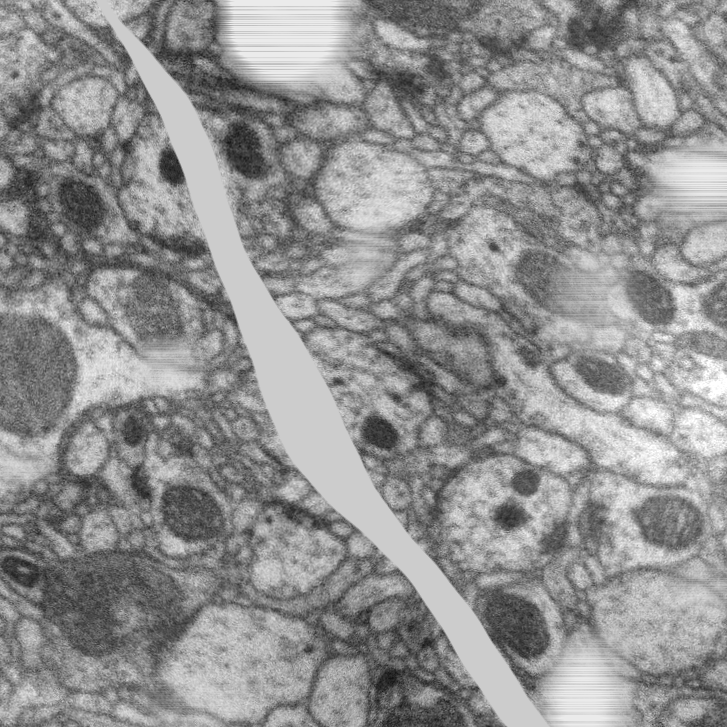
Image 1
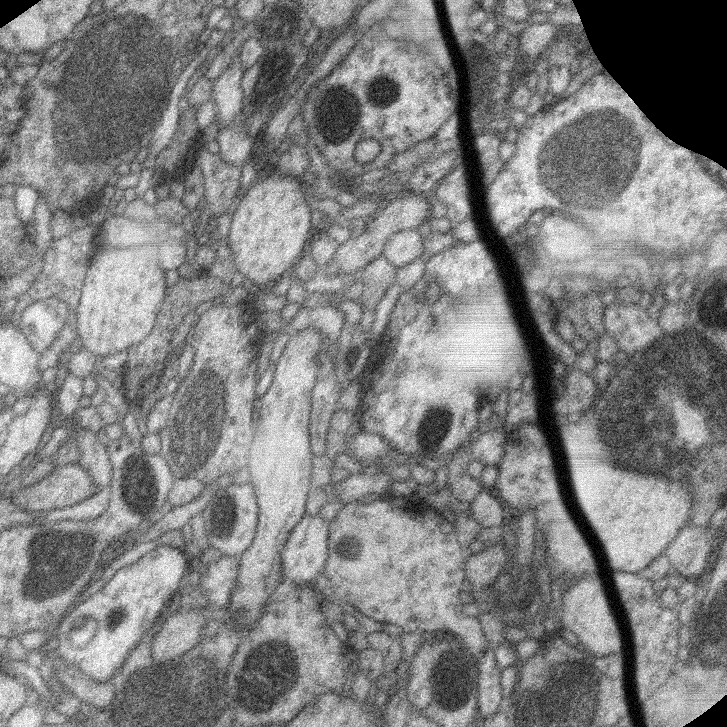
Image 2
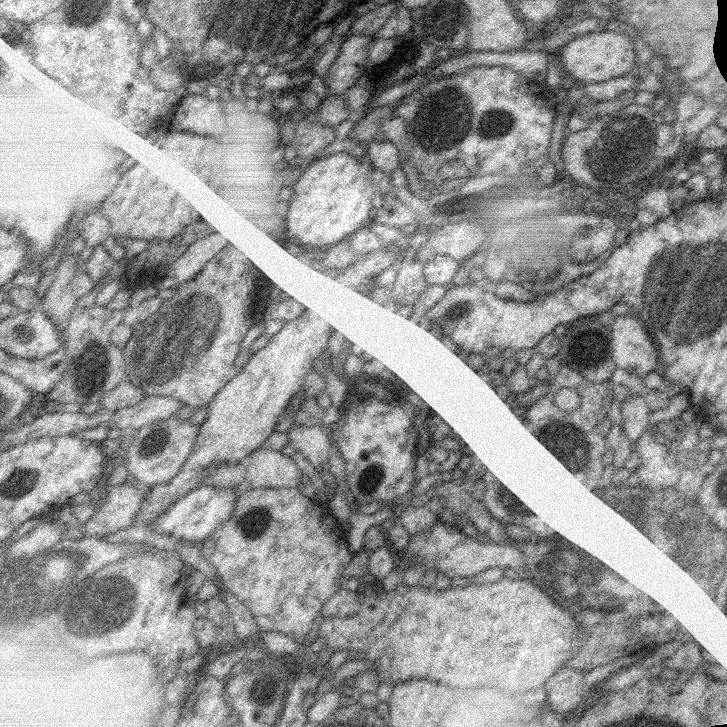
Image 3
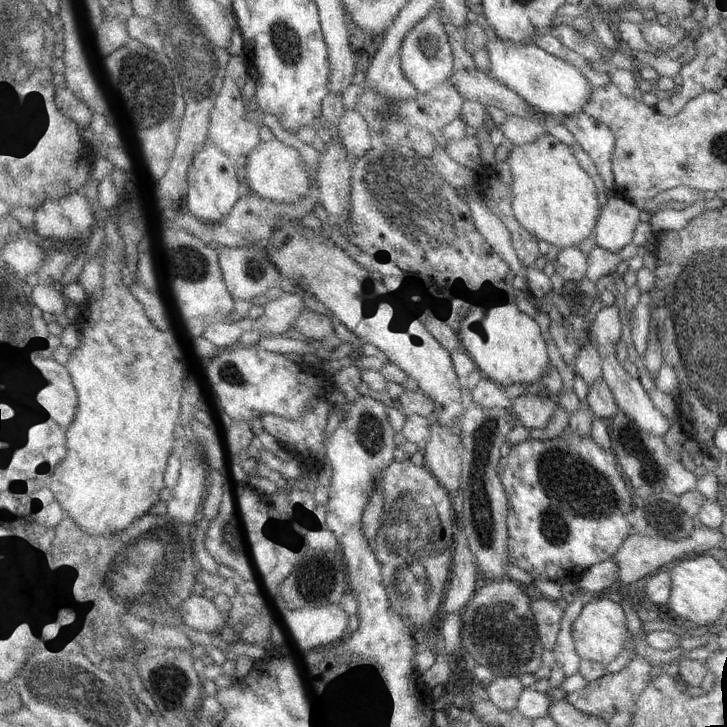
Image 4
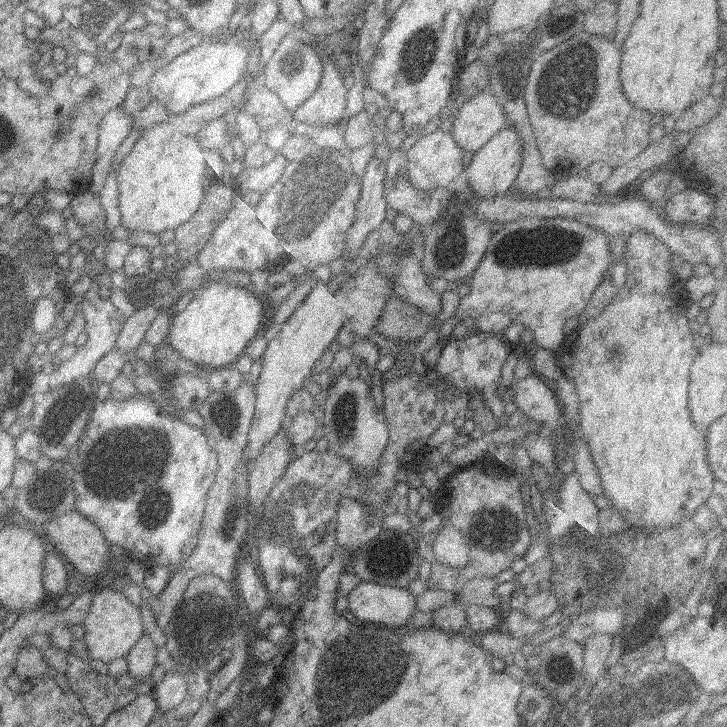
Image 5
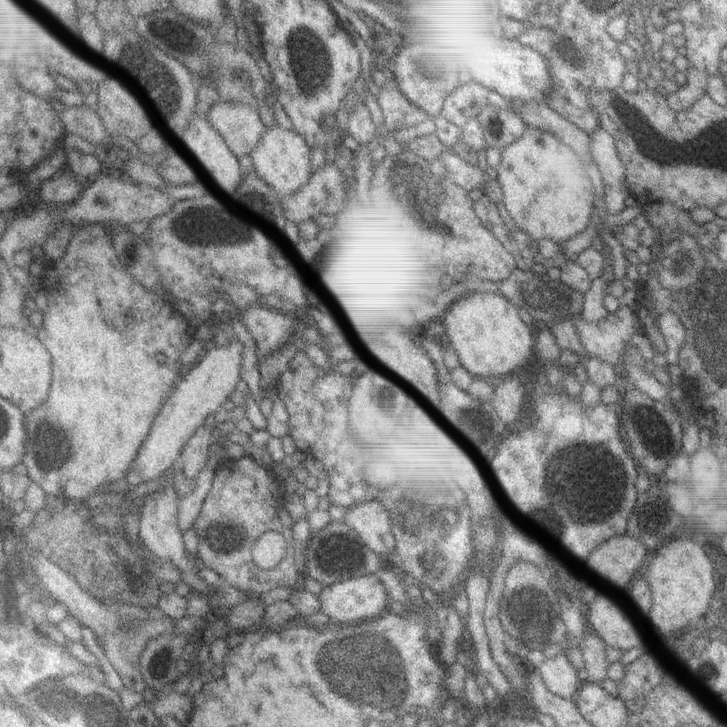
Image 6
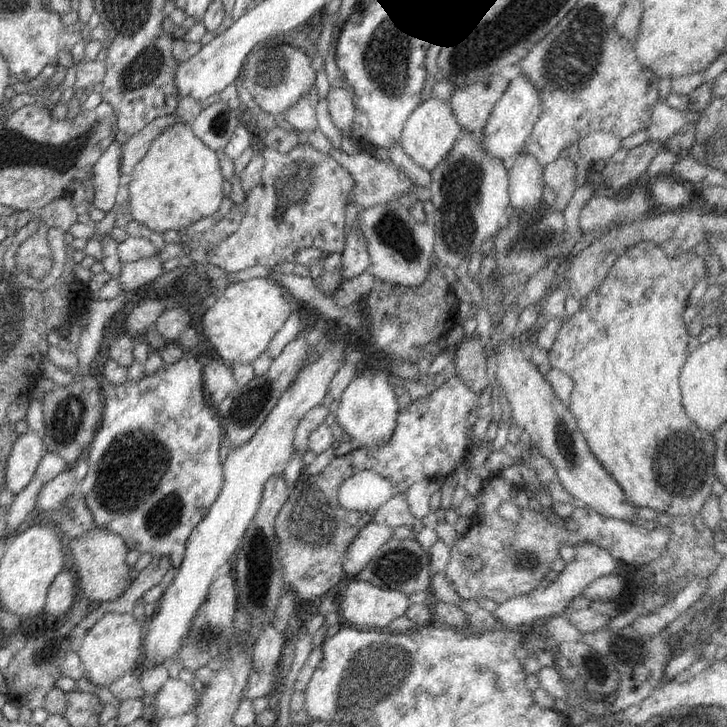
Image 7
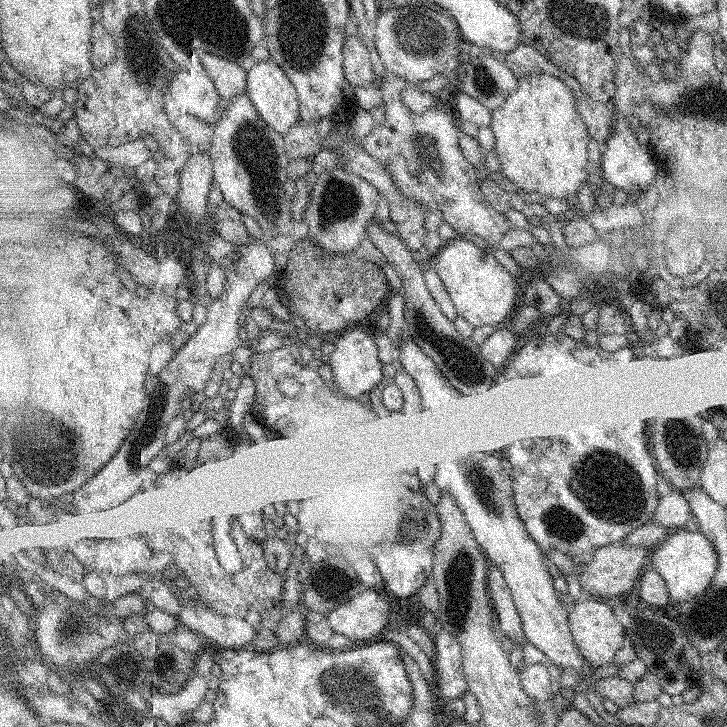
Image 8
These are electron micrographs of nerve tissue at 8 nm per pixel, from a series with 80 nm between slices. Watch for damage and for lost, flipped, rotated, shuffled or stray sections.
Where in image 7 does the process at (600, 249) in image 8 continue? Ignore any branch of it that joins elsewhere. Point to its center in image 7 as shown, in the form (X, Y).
(135, 274)

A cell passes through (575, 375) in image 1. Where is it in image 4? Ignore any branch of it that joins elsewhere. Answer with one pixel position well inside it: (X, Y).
(276, 171)

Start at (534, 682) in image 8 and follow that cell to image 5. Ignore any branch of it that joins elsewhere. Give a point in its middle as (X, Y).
(171, 691)

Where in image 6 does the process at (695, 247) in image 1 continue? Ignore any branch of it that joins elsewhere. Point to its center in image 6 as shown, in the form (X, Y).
(427, 72)

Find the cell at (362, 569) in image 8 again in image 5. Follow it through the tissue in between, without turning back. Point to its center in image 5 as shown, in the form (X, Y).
(353, 528)

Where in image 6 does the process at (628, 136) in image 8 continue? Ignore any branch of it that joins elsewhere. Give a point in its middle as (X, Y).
(604, 146)

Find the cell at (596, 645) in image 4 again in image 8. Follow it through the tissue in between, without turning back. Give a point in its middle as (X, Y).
(599, 637)

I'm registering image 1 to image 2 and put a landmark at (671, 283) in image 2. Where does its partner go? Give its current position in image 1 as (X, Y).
(41, 539)

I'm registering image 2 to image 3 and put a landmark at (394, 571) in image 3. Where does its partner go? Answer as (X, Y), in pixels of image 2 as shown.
(508, 513)

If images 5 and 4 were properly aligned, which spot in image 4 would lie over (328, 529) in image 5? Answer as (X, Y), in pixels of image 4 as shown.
(380, 537)

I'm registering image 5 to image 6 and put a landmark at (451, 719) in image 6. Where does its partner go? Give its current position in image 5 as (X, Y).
(280, 724)

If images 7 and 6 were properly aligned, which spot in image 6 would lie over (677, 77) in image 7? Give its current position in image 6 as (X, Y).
(80, 71)

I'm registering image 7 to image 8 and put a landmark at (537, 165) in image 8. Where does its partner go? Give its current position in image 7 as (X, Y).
(183, 197)

